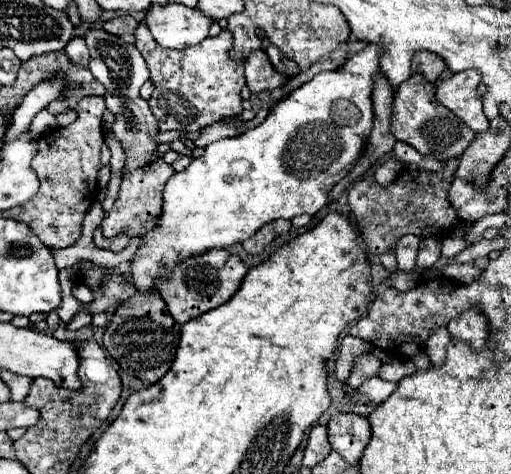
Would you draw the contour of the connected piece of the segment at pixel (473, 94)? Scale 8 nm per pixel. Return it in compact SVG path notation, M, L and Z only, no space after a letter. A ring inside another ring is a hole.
M466 69L454 73L450 79L440 81L436 89L436 99L446 103L446 107L476 133L490 127L490 121L482 111L482 95L478 93L480 79L480 71Z

